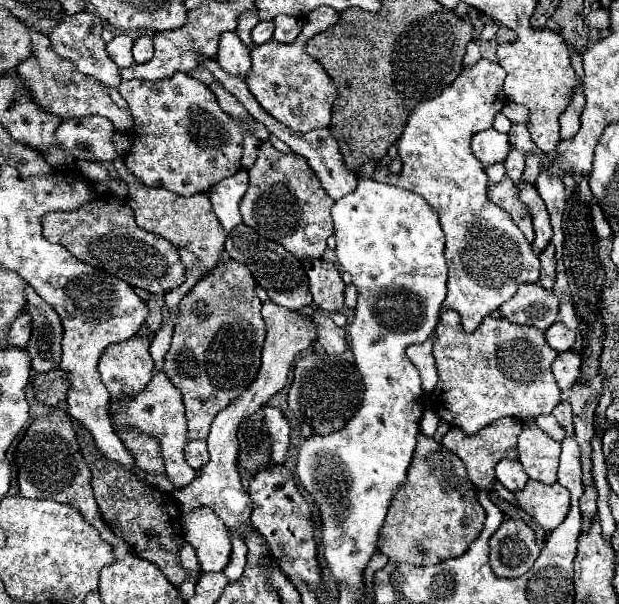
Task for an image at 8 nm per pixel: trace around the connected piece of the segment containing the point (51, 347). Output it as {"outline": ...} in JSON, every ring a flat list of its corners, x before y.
{"outline":[[26,287,26,311,32,315,32,337,26,351,32,355,34,371,52,371,62,357,62,323,58,313,32,287]]}

